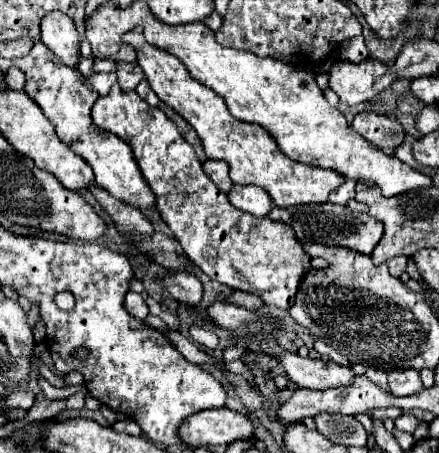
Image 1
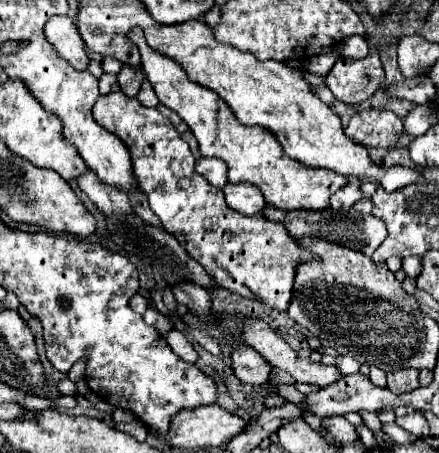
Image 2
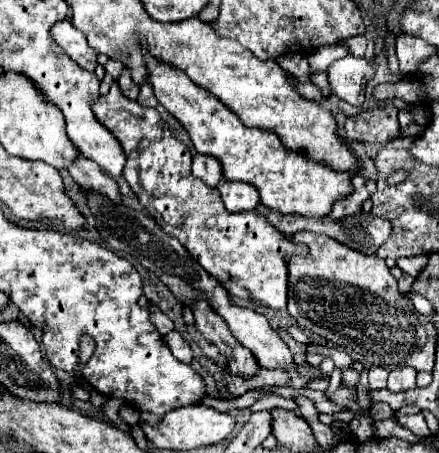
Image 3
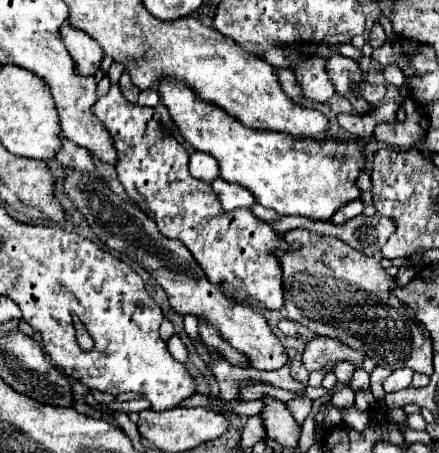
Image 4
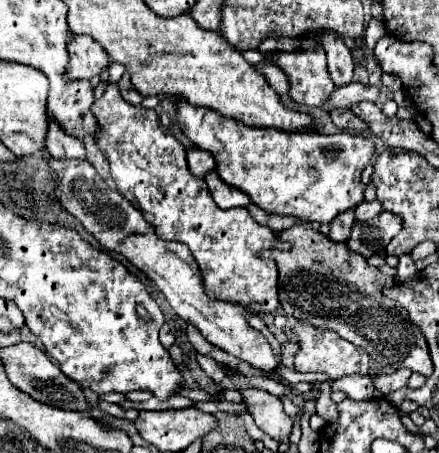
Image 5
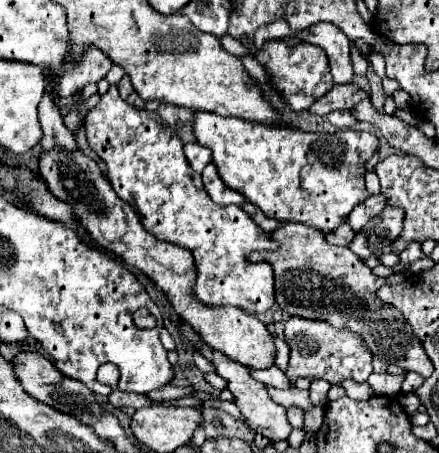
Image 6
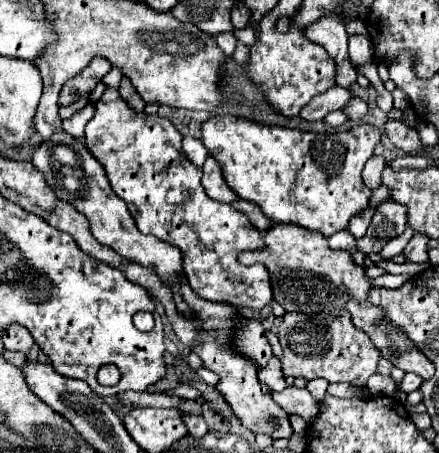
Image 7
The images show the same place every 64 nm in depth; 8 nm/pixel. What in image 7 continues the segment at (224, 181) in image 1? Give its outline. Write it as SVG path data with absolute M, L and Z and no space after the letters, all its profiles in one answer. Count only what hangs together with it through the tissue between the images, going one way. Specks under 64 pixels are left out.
M184 138L182 140L182 150L188 156L188 160L192 164L196 164L198 168L202 168L204 160L208 158L208 148L204 148L204 144L200 140L196 140L196 138Z

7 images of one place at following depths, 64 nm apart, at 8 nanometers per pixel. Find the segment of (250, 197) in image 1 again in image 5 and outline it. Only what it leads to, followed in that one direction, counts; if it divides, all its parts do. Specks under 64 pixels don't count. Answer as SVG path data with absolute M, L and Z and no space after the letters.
M208 174L206 184L214 196L214 202L220 208L236 208L236 206L248 206L250 204L250 200L248 200L248 196L244 196L244 192L224 184L224 180L220 180L220 176L216 176L216 174Z

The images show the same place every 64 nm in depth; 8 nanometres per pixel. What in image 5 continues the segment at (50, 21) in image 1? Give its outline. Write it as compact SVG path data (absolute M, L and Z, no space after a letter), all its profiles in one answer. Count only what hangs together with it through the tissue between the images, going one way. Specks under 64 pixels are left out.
M70 36L68 54L70 54L70 66L66 76L70 80L94 78L108 64L108 54L90 36Z

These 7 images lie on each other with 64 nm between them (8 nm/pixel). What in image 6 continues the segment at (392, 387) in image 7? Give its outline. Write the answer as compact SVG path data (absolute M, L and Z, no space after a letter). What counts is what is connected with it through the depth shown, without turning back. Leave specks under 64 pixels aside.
M372 374L370 378L368 378L368 384L374 388L374 392L378 394L378 396L396 396L398 392L400 392L400 386L402 386L402 382L404 382L404 378L406 378L405 374Z

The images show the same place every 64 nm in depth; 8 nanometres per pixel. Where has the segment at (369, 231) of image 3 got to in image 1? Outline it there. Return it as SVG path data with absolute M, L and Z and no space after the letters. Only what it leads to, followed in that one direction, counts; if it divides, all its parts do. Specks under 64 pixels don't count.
M354 198L346 206L332 204L332 202L304 204L304 206L296 206L296 208L276 208L274 206L272 212L268 214L268 218L292 226L292 230L296 232L296 236L302 244L314 242L314 244L326 244L326 246L344 246L344 248L350 248L350 250L356 250L362 254L372 254L374 246L378 244L378 240L382 238L382 232L384 232L382 222L368 214L362 214L368 208L364 204L358 204Z

